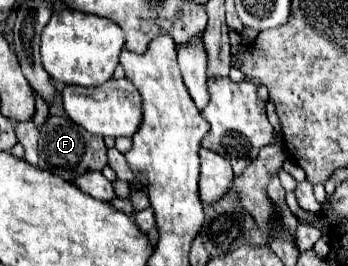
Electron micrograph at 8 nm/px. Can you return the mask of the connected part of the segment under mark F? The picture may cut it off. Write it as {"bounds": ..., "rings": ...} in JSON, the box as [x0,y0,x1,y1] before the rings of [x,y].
{"bounds":[39,116,107,180],"rings":[[[49,116],[41,128],[39,138],[39,168],[49,170],[65,180],[75,180],[83,172],[89,170],[103,170],[107,166],[107,146],[103,142],[101,150],[101,138],[89,134],[79,124],[73,124],[69,118],[63,116]]]}

